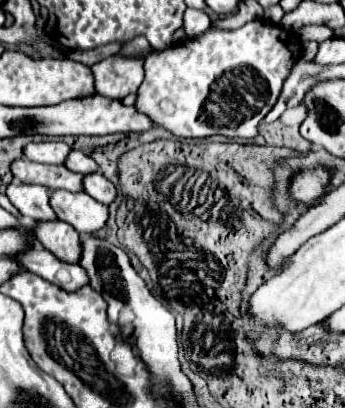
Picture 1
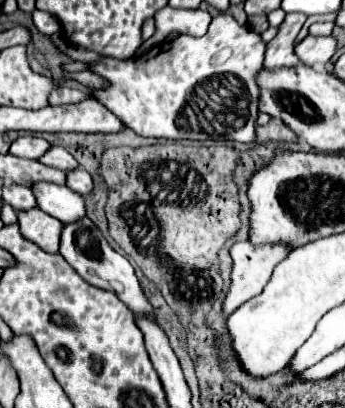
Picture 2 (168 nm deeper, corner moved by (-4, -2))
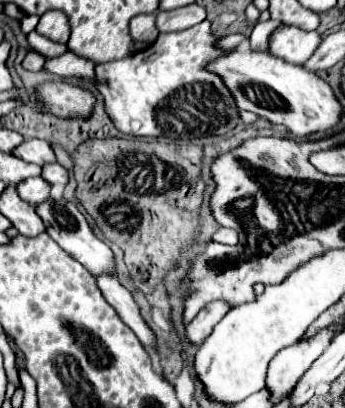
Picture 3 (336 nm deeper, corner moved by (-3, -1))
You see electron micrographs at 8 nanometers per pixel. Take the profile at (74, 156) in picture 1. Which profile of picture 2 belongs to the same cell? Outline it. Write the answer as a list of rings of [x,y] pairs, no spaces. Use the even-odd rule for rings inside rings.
[[[60,145],[50,147],[50,151],[46,155],[42,155],[40,161],[44,165],[50,165],[50,167],[56,167],[56,169],[62,169],[62,171],[78,169],[78,163],[74,163],[74,157],[64,147],[60,147]]]

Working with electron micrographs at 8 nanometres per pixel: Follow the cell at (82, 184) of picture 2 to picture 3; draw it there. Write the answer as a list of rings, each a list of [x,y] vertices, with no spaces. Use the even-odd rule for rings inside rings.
[[[53,162],[53,164],[45,164],[43,166],[43,174],[41,174],[49,184],[67,184],[67,170]]]

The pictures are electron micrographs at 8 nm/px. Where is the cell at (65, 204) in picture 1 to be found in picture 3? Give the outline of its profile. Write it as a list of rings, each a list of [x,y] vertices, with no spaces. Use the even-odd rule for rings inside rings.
[[[41,176],[27,178],[27,180],[19,182],[19,186],[17,186],[17,192],[19,192],[21,200],[25,200],[33,206],[39,204],[39,202],[45,202],[49,198],[49,190],[51,190],[49,182],[45,182]]]

